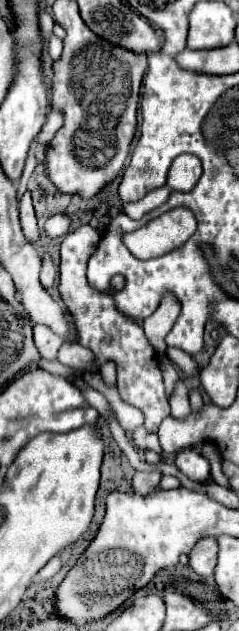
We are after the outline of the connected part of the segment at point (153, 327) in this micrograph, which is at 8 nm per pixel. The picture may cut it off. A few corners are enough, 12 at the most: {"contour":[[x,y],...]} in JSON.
{"contour":[[165,296],[143,320],[157,354],[165,354],[165,337],[179,316],[179,302]]}

